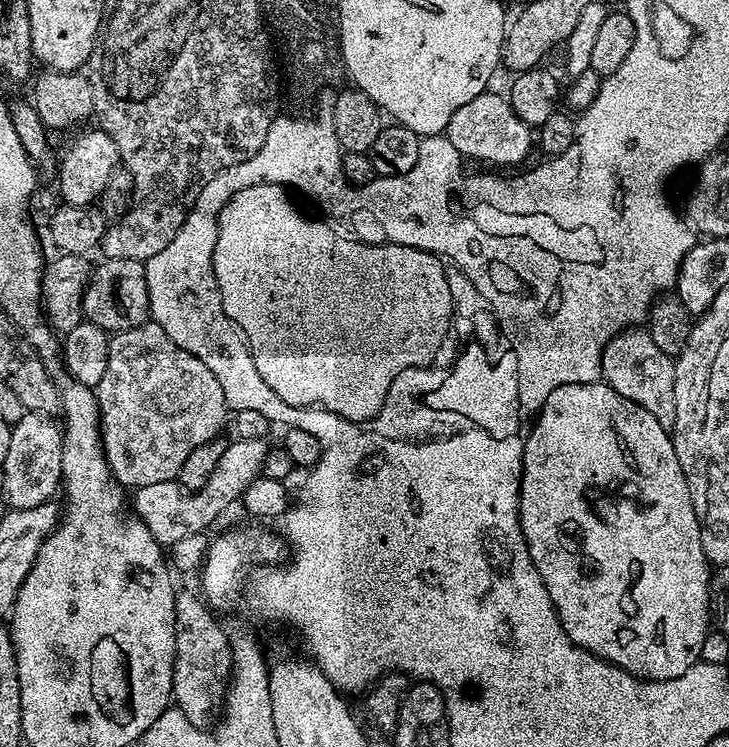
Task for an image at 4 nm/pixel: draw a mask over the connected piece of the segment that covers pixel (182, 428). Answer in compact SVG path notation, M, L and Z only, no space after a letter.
M154 322L134 326L125 332L117 332L109 339L106 370L94 385L96 401L100 407L100 437L104 443L104 457L112 476L125 490L150 486L154 482L176 480L182 470L182 462L202 442L210 442L221 435L224 423L229 423L230 409L226 394L218 383L215 372L198 362L194 354L182 350Z

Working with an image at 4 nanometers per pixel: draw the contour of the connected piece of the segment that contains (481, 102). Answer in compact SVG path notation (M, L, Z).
M495 90L478 94L478 98L466 102L466 106L458 106L458 110L450 114L446 135L461 157L469 161L485 160L488 164L520 164L534 148L533 129L514 114L507 99Z

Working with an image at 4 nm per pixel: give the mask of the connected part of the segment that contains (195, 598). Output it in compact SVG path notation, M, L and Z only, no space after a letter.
M180 588L174 602L176 645L172 671L172 700L192 724L208 726L224 707L224 693L232 675L232 640L216 621L217 613L199 591Z

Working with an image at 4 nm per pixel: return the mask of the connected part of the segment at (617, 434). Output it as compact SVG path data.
M603 382L567 384L550 390L546 402L539 408L534 423L527 429L524 437L524 465L520 475L520 529L530 550L530 558L554 602L558 618L566 634L579 648L585 648L588 652L601 656L603 660L609 660L610 663L639 676L642 680L678 678L686 674L686 670L690 670L690 666L700 660L703 640L710 631L708 614L710 565L702 550L698 518L694 514L682 466L678 466L678 454L674 454L669 429L664 428L662 422L658 422L658 418L650 414L650 410L642 410L638 402L622 398L618 390Z

